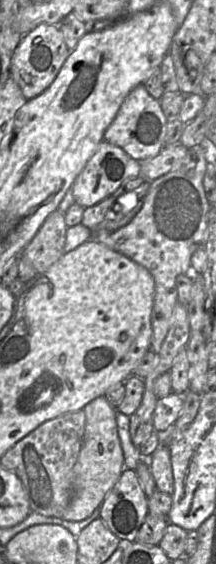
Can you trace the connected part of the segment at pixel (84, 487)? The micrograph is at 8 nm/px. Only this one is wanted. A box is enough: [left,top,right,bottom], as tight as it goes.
[62,396,125,521]

